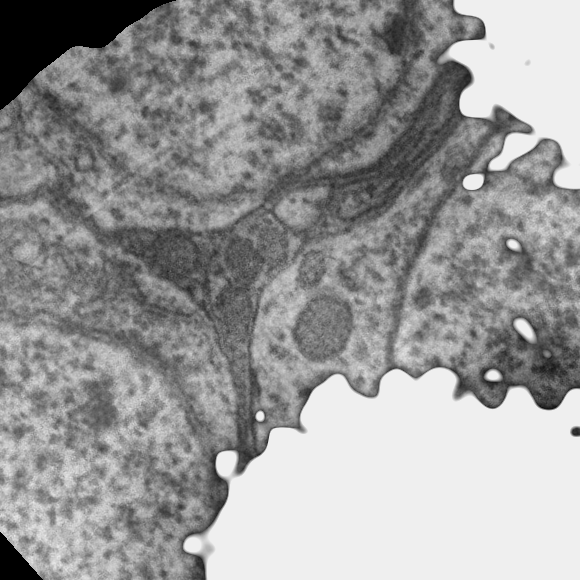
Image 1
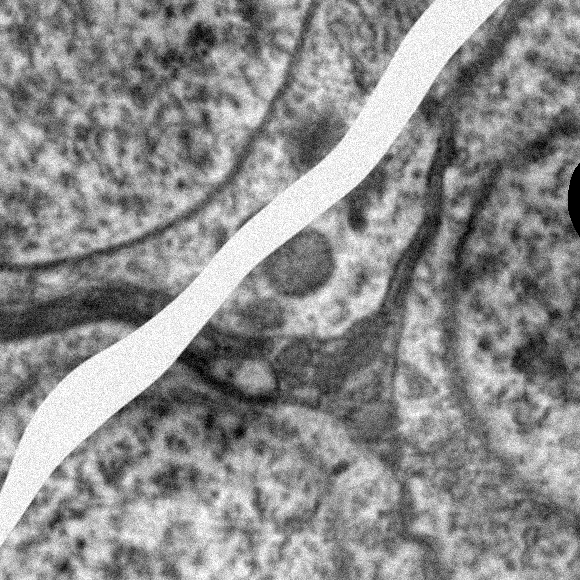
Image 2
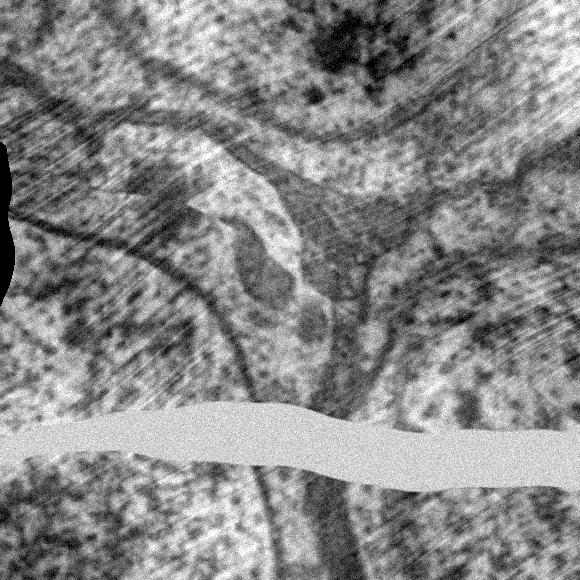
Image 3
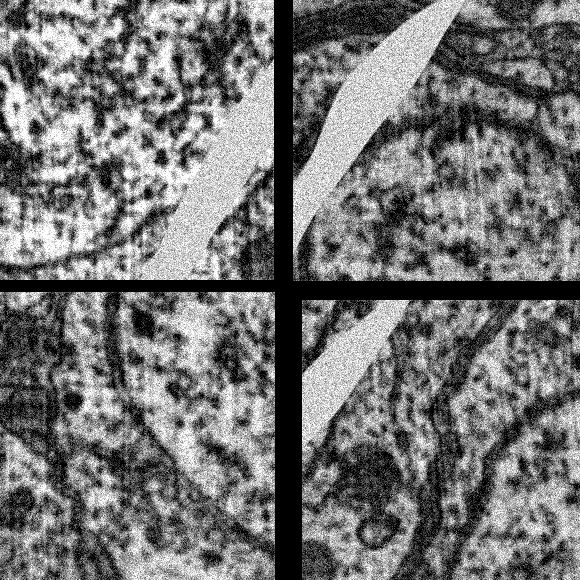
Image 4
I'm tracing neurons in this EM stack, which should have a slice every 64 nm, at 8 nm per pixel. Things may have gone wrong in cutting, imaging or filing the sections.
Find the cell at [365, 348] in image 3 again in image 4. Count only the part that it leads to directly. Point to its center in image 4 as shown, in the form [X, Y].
[532, 73]

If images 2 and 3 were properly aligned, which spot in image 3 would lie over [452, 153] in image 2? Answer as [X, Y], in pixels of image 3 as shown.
[134, 107]

